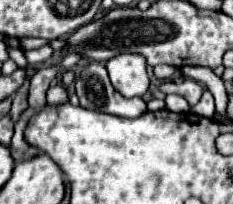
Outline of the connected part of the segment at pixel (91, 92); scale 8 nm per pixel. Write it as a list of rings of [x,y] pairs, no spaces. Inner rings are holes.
[[[91,64],[81,70],[75,80],[75,92],[81,106],[87,110],[125,118],[137,118],[147,112],[143,98],[123,98],[117,90],[113,90],[107,70],[101,64]]]

